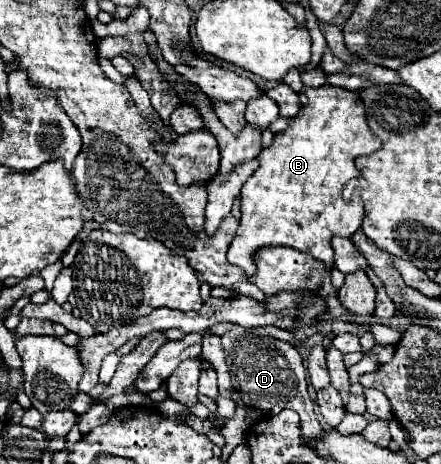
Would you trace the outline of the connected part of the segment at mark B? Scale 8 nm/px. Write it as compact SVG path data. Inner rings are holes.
M319 86L305 88L307 102L301 106L299 114L289 122L287 130L275 134L273 144L263 148L259 154L259 170L245 182L241 190L241 224L231 242L227 258L231 264L245 270L245 274L255 274L253 252L263 246L291 246L301 252L309 252L313 258L325 262L325 266L333 266L333 250L331 238L337 234L355 234L361 226L363 218L363 202L349 200L345 202L341 196L343 184L347 180L359 176L355 166L355 158L361 154L369 154L381 148L381 140L369 130L365 106L357 92L343 90L339 86Z

